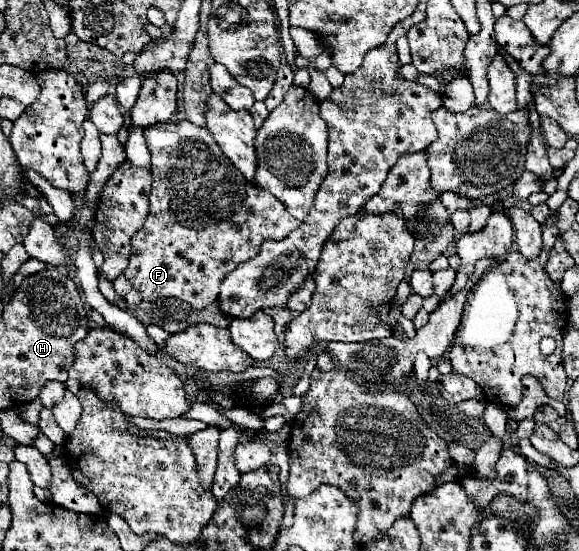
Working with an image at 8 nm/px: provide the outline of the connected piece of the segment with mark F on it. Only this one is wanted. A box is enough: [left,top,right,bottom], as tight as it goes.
[124,120,300,310]

